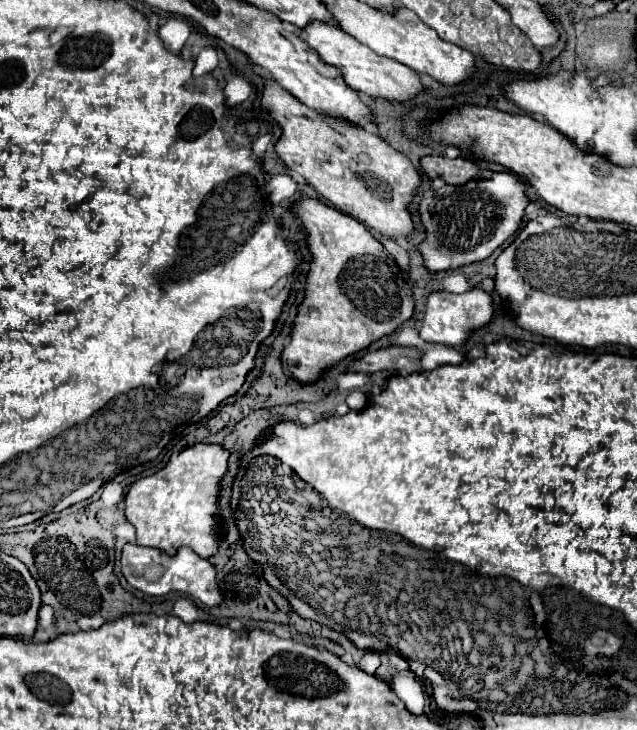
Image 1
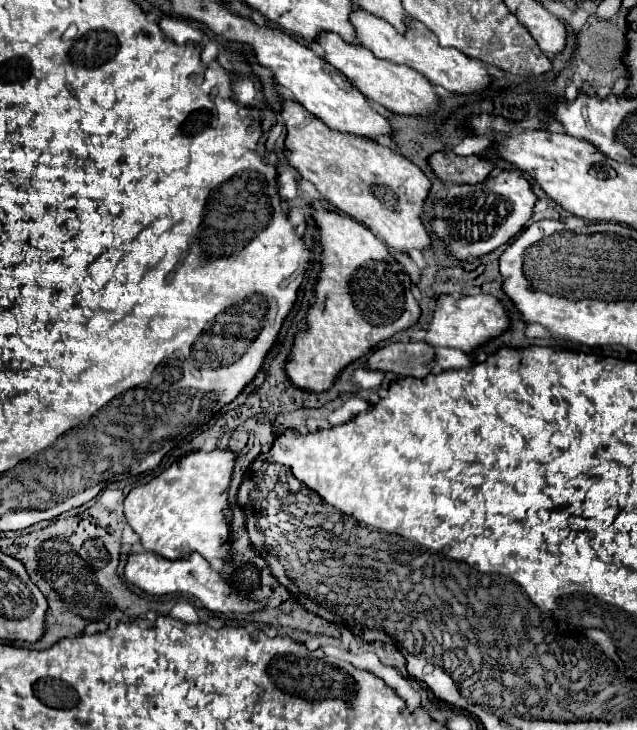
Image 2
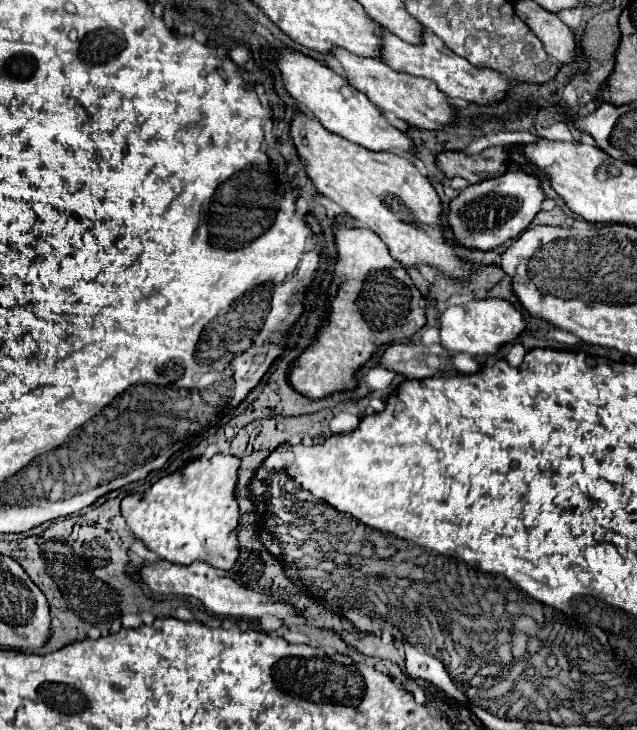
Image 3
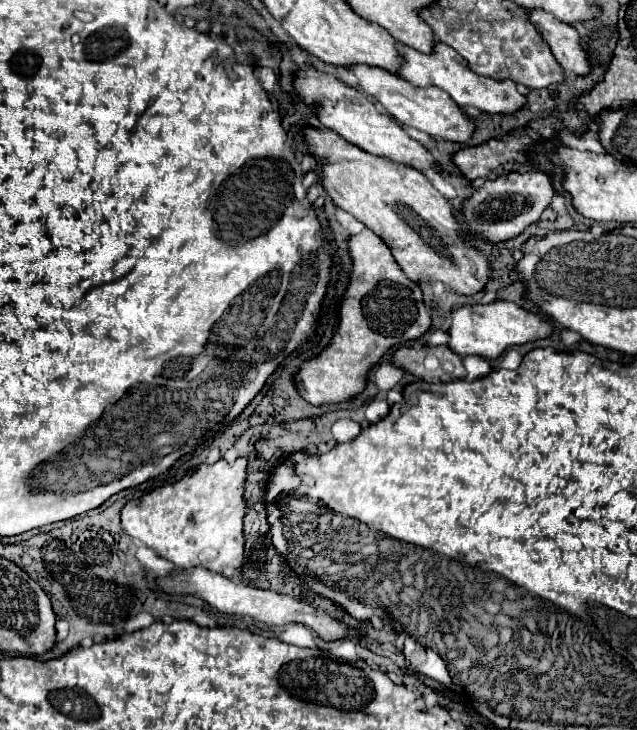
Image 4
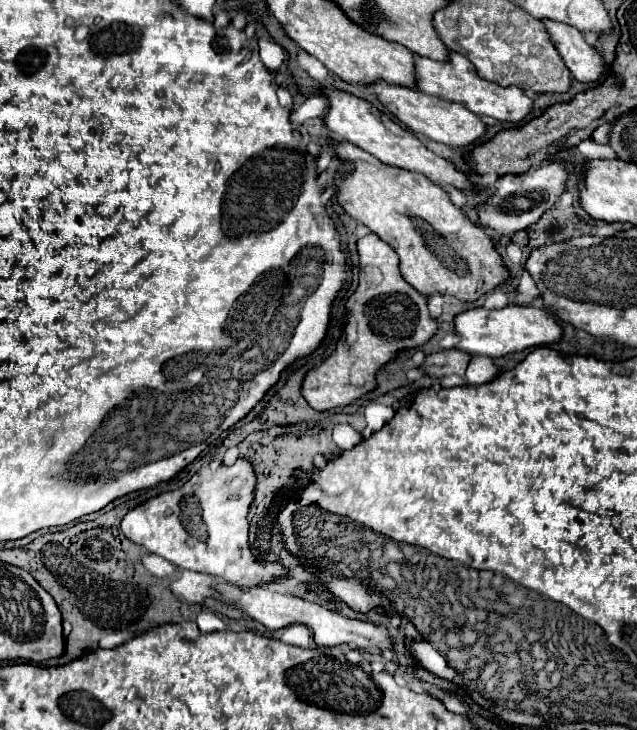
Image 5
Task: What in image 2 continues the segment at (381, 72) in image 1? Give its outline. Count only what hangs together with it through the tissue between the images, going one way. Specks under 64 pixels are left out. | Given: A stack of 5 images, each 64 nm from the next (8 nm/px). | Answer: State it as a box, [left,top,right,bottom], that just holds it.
[318,32,438,116]

